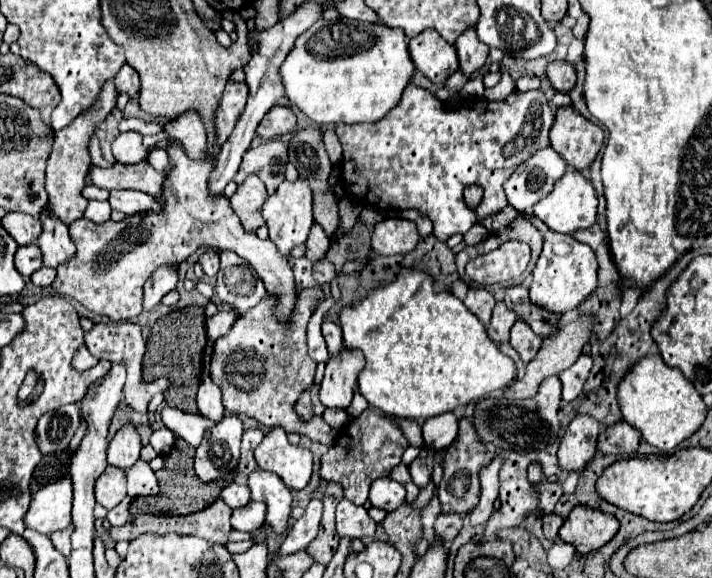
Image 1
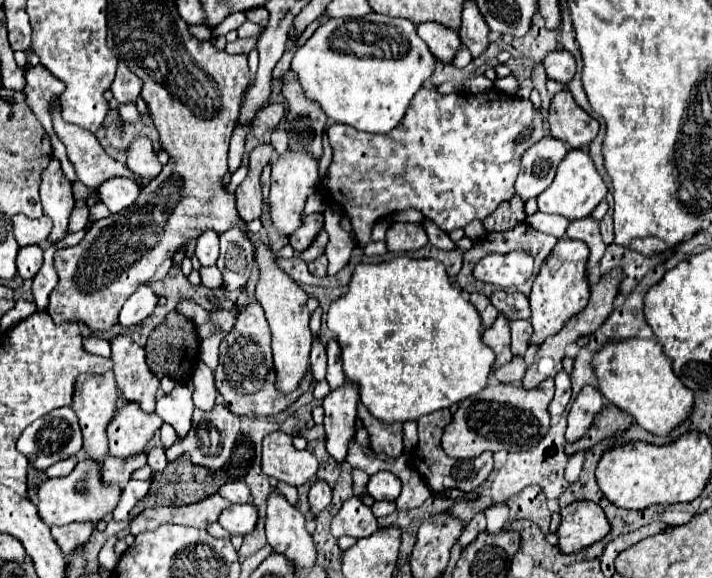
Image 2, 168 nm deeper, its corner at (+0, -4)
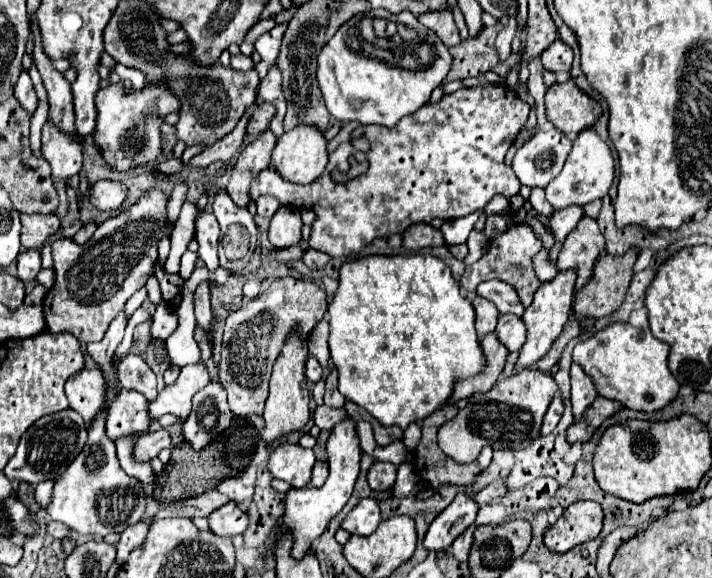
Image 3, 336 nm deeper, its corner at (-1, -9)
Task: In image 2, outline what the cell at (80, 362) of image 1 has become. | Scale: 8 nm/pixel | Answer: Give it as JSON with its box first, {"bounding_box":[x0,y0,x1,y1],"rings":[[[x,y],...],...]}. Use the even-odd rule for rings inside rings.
{"bounding_box":[83,335,111,357],"rings":[[[91,335],[89,339],[83,341],[83,345],[85,345],[85,349],[89,353],[97,353],[97,355],[103,355],[103,357],[111,357],[111,345],[105,339],[99,339],[99,337]]]}

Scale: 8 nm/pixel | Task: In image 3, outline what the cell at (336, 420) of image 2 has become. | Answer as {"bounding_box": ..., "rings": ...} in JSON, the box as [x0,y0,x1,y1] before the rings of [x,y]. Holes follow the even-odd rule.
{"bounding_box":[276,416,360,558],"rings":[[[346,416],[344,420],[340,420],[328,436],[326,442],[326,452],[328,452],[328,464],[330,464],[330,476],[326,478],[322,488],[292,488],[286,496],[286,512],[284,518],[280,520],[276,532],[284,532],[290,530],[294,534],[294,548],[292,548],[292,556],[294,558],[302,558],[304,552],[312,546],[312,542],[326,530],[328,522],[332,516],[336,516],[342,506],[348,502],[354,482],[358,478],[358,470],[360,470],[360,438],[356,432],[356,422]]]}

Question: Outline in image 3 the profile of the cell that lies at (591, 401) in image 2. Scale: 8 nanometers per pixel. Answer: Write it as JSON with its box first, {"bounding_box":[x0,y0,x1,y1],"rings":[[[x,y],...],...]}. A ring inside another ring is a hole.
{"bounding_box":[570,364,598,420],"rings":[[[572,364],[570,370],[572,376],[572,408],[574,408],[574,420],[580,420],[580,416],[584,416],[584,412],[592,406],[592,400],[598,396],[592,378],[578,366]]]}

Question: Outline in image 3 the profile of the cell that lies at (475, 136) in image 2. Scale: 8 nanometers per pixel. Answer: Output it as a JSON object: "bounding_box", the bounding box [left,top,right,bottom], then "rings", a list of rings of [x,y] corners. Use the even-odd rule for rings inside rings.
{"bounding_box":[252,86,530,256],"rings":[[[476,86],[476,88],[462,88],[454,94],[446,94],[436,104],[426,104],[420,108],[420,112],[412,116],[404,116],[396,128],[382,128],[382,126],[358,126],[352,130],[350,138],[364,136],[370,142],[368,152],[358,152],[350,142],[340,144],[332,154],[330,162],[324,170],[324,174],[318,178],[318,182],[298,186],[290,184],[280,178],[280,174],[272,168],[262,170],[252,180],[252,198],[258,198],[260,194],[276,196],[284,206],[306,206],[316,212],[316,222],[312,224],[312,236],[310,236],[310,248],[322,250],[330,256],[350,256],[362,252],[368,244],[374,242],[374,238],[390,236],[390,234],[402,234],[410,224],[414,222],[430,222],[432,218],[440,220],[452,220],[468,216],[476,210],[482,210],[496,194],[502,194],[506,198],[512,198],[520,192],[520,182],[516,174],[512,174],[512,168],[504,164],[504,156],[516,136],[524,130],[528,122],[530,106],[522,102],[512,88],[508,86]],[[350,160],[356,162],[368,162],[368,170],[360,174],[358,178],[352,178],[348,182],[334,182],[332,172],[348,172]]]}

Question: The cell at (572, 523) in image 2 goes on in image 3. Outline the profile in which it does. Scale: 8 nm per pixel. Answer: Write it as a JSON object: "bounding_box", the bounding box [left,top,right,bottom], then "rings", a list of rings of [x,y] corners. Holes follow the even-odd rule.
{"bounding_box":[544,502,604,554],"rings":[[[574,502],[544,534],[548,550],[564,554],[578,544],[594,540],[602,532],[604,512],[598,502]]]}

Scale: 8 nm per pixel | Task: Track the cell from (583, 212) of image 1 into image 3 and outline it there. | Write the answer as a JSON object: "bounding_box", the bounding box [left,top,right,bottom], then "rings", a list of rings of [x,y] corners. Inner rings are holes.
{"bounding_box":[546,128,614,210],"rings":[[[588,128],[578,134],[562,172],[548,184],[546,200],[552,204],[554,210],[564,210],[570,206],[584,206],[592,200],[606,196],[612,186],[612,180],[614,180],[612,154],[610,154],[608,146],[598,138],[598,134],[592,128]]]}

